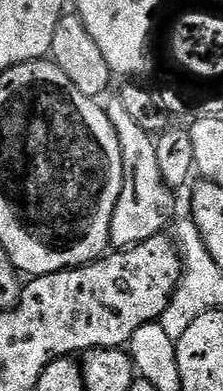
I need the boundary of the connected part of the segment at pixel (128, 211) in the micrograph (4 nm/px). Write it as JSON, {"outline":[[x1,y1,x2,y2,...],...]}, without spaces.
{"outline":[[119,99,107,102,106,108,110,123,118,135,118,147,122,147,124,172,124,186,110,219,110,242,117,250,123,251,131,249,133,245,141,245,146,239,159,237,167,230,164,228,168,220,169,225,173,220,177,194,166,183,166,179,162,179,162,171,158,168,156,137,138,127,138,122,130,116]]}

